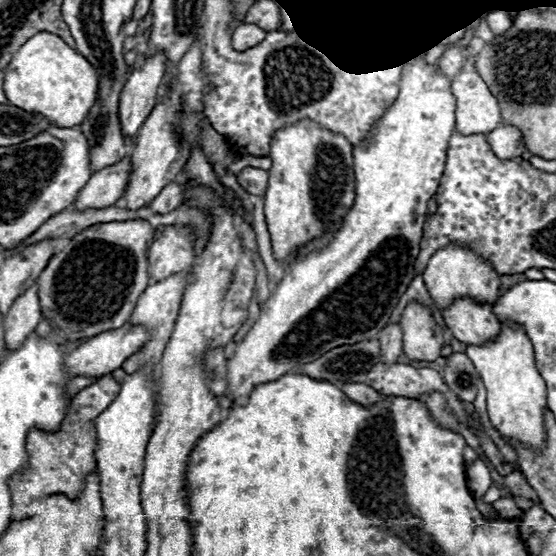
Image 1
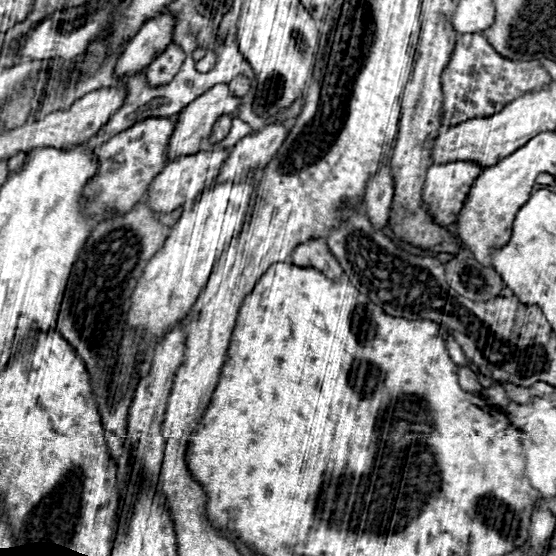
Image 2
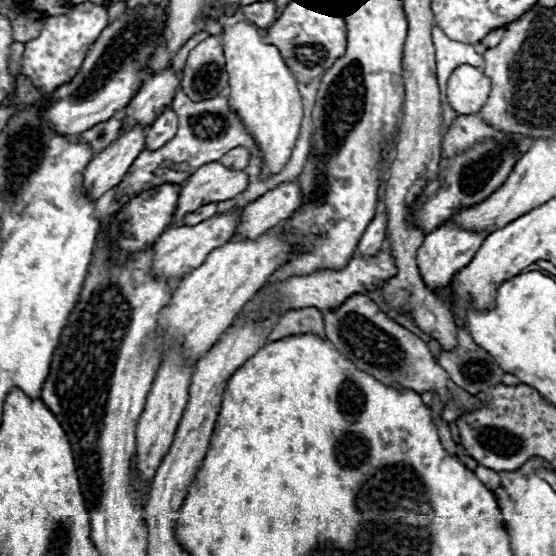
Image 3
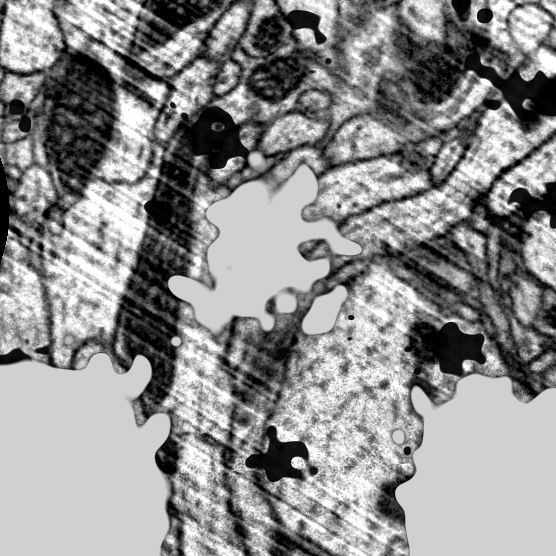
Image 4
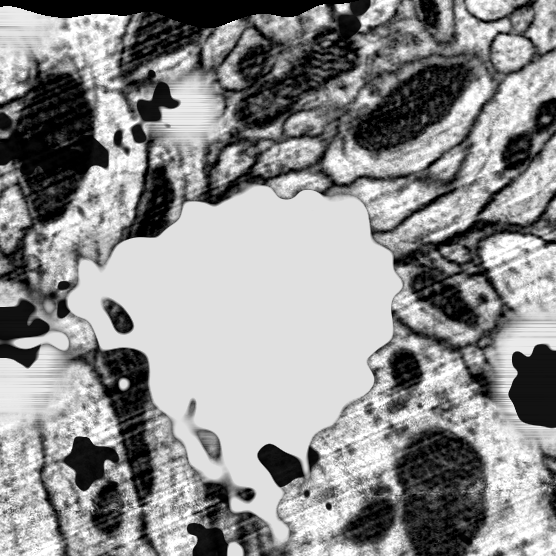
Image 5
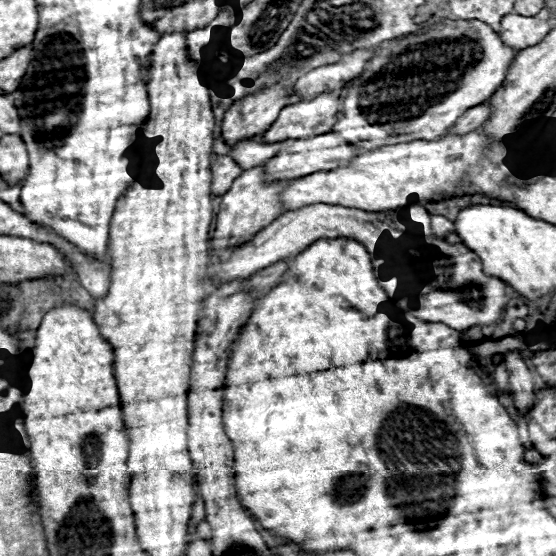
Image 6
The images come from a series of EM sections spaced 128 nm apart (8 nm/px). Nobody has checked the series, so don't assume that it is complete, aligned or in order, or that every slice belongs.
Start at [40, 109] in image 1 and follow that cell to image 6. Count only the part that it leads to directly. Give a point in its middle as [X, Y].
[6, 20]

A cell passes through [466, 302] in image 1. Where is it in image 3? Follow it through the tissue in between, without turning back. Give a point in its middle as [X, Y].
[445, 252]

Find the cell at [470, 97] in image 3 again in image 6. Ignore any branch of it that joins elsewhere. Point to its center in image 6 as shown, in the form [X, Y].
[516, 31]

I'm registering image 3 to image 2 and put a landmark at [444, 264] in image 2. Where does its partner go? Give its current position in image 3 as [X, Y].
[431, 344]

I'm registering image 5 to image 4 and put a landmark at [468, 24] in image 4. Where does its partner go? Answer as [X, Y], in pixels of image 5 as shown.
[443, 55]

